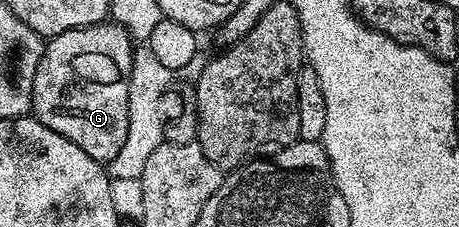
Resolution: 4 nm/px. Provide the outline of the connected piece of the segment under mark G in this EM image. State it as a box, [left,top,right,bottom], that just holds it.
[32,22,134,162]

